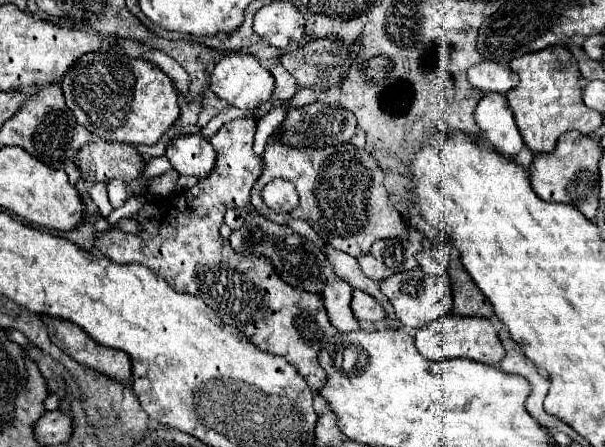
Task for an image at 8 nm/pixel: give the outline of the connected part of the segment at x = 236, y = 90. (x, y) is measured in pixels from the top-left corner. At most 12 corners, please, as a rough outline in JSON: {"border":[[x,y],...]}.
{"border":[[226,54],[210,90],[236,108],[274,92],[272,74],[252,54]]}

